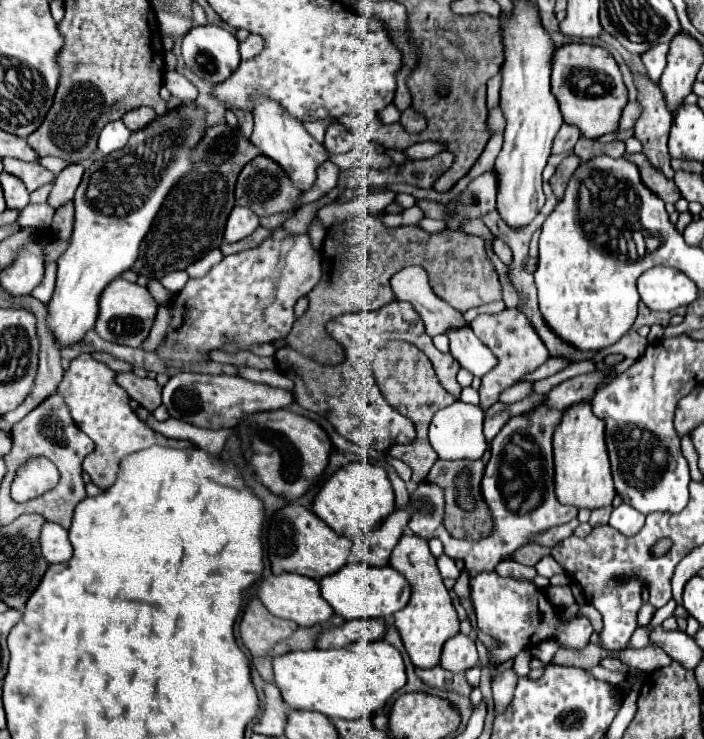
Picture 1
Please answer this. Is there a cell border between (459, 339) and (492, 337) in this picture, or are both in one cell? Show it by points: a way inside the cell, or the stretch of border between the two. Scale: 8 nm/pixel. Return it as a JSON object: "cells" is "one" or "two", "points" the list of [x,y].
{"cells":"two","points":[[468,324],[472,327],[474,334],[482,341],[482,344],[485,344],[487,349],[490,349],[492,354],[496,356],[497,365]]}

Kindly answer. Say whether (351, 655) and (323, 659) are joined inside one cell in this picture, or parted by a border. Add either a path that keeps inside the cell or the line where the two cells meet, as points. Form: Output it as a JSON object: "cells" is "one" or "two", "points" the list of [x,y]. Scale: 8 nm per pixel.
{"cells":"one","points":[[337,656]]}

